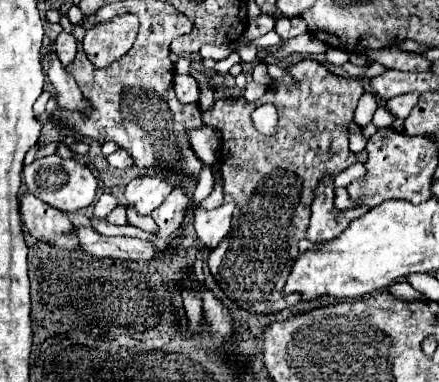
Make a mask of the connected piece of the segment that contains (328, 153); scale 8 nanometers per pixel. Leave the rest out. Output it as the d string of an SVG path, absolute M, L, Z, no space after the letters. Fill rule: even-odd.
M311 58L295 64L293 68L289 68L289 72L297 80L291 88L269 88L265 96L255 102L247 102L243 96L217 98L209 110L201 110L203 124L221 132L223 145L220 151L220 169L223 172L223 196L225 200L233 200L237 204L231 232L223 238L223 242L219 242L217 248L211 250L207 266L229 300L233 300L243 310L267 316L293 308L299 302L295 296L283 298L281 290L291 272L291 264L295 264L295 256L299 254L297 242L305 238L307 220L311 214L309 208L319 180L325 174L337 176L357 160L367 158L365 152L353 154L349 149L349 124L353 122L353 110L357 108L357 100L363 94L361 82L353 78L339 78ZM261 102L271 102L279 112L279 126L277 134L273 136L263 136L253 128L251 112Z

